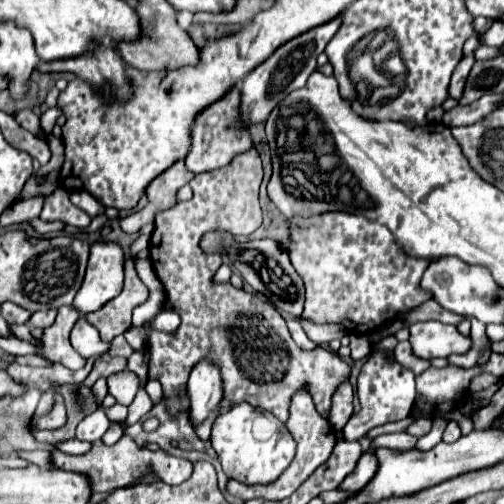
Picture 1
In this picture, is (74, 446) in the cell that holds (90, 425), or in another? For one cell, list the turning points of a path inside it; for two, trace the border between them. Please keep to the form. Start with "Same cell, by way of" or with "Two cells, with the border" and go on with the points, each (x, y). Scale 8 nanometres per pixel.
Two cells, with the border (76, 437), (81, 441), (93, 443)

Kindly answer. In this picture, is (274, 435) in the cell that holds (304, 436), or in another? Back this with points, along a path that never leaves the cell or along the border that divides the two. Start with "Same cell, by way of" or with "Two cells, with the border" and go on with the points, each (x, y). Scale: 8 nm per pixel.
Two cells, with the border (282, 475), (296, 456), (296, 442), (291, 432), (286, 429), (285, 423)

